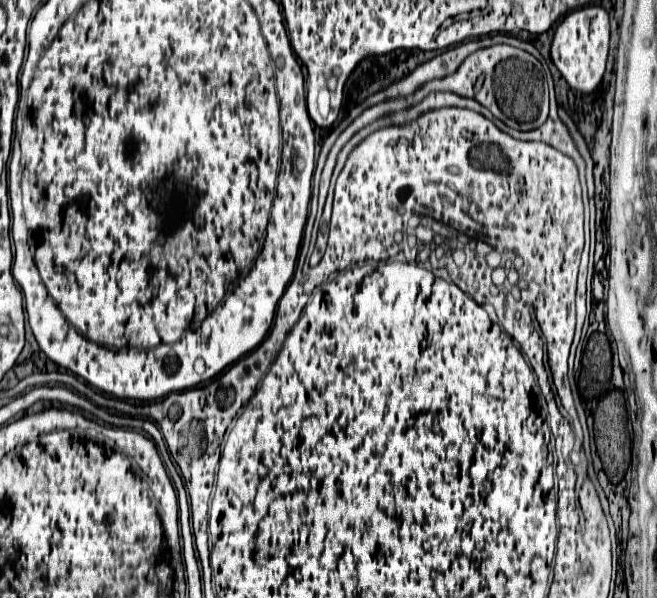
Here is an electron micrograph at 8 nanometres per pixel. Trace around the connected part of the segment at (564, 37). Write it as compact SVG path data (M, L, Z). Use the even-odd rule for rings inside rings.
M587 5L569 13L555 29L551 59L573 91L592 93L601 84L609 53L610 17L599 5Z

